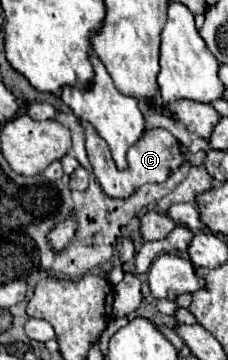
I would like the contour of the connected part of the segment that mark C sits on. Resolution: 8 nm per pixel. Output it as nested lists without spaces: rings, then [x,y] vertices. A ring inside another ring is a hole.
[[[83,124],[85,128],[85,146],[87,146],[87,156],[89,162],[93,166],[93,174],[97,178],[97,182],[101,184],[103,192],[111,198],[129,198],[131,194],[135,194],[143,184],[161,184],[169,178],[169,174],[173,170],[177,170],[179,166],[183,166],[185,162],[189,166],[203,166],[205,160],[205,152],[181,152],[181,142],[175,140],[167,130],[161,128],[151,128],[143,134],[143,140],[139,140],[137,144],[131,146],[127,160],[129,160],[129,168],[127,172],[119,172],[119,168],[115,168],[115,162],[111,160],[111,152],[107,150],[107,144],[103,144],[103,138],[91,128],[91,124]]]

